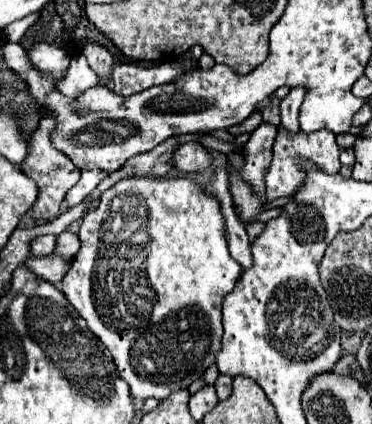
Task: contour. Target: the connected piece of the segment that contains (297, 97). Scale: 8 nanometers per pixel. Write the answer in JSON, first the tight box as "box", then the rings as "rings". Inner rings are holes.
{"box":[279,87,307,133],"rings":[[[295,87],[295,89],[289,91],[289,95],[287,95],[287,97],[281,101],[281,105],[279,105],[279,111],[281,111],[281,127],[289,129],[289,133],[299,131],[297,111],[299,111],[299,105],[301,105],[305,93],[307,93],[307,89]]]}

